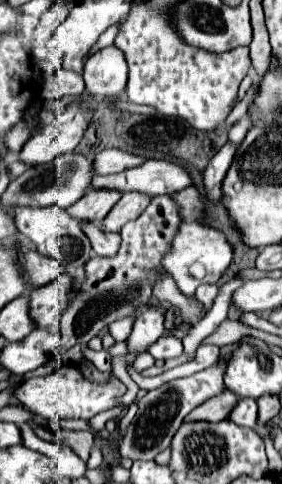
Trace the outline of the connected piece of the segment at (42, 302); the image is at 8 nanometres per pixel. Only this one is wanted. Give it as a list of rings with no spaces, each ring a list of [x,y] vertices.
[[[58,278],[30,292],[30,320],[34,328],[48,328],[60,322],[62,312],[68,306],[70,278]]]

